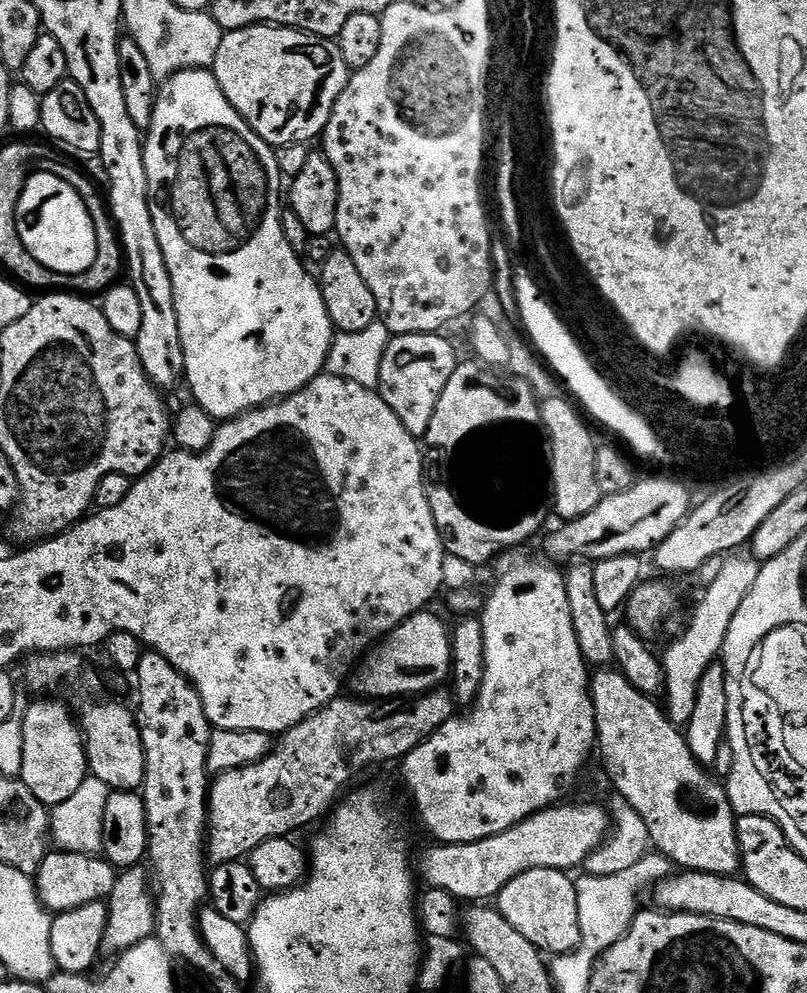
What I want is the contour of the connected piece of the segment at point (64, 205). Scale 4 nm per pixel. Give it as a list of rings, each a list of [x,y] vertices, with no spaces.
[[[33,171],[24,183],[16,207],[18,234],[30,250],[37,265],[48,272],[76,276],[96,260],[96,231],[87,206],[82,202],[75,183],[63,180],[52,172]]]

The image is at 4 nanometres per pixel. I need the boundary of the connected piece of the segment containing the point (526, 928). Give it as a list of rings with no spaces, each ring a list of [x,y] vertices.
[[[558,868],[526,870],[526,874],[518,874],[518,878],[506,882],[494,904],[502,918],[541,953],[570,952],[579,944],[578,895],[573,877],[567,871]]]

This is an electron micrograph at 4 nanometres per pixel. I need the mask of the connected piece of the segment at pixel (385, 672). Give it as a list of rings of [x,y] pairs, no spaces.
[[[428,610],[416,612],[408,620],[403,620],[402,623],[400,623],[393,632],[388,633],[387,636],[383,637],[383,639],[381,639],[379,643],[375,645],[374,650],[369,651],[367,655],[365,655],[363,659],[359,661],[358,667],[354,672],[354,680],[356,676],[355,695],[357,697],[367,698],[369,700],[379,700],[381,702],[388,702],[388,699],[390,699],[391,696],[408,696],[407,698],[415,698],[425,692],[431,692],[433,690],[439,689],[441,685],[443,685],[440,683],[442,683],[443,680],[445,683],[445,681],[449,679],[452,670],[452,641],[450,639],[450,632],[447,627],[444,629],[444,624],[439,620],[438,617],[431,616],[430,613],[431,611]]]

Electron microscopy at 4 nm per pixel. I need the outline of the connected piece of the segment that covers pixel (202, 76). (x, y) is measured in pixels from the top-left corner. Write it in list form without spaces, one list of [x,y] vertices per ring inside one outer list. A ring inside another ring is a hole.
[[[191,68],[169,76],[159,85],[156,93],[156,105],[150,126],[146,130],[144,141],[144,161],[146,162],[146,186],[150,202],[150,218],[154,218],[154,234],[158,234],[158,242],[162,246],[162,254],[166,262],[166,270],[170,274],[170,282],[174,290],[174,306],[178,314],[178,334],[182,342],[184,355],[183,379],[188,380],[188,388],[192,391],[191,399],[206,414],[210,414],[217,422],[233,420],[244,412],[262,408],[285,396],[292,396],[302,390],[315,376],[325,371],[328,363],[328,351],[332,345],[334,329],[330,322],[330,314],[326,314],[326,302],[322,302],[320,285],[307,272],[305,261],[298,255],[297,249],[286,242],[286,234],[282,234],[282,177],[278,170],[276,153],[271,144],[266,143],[230,106],[226,94],[222,94],[222,86],[218,86],[216,75],[207,68]]]

